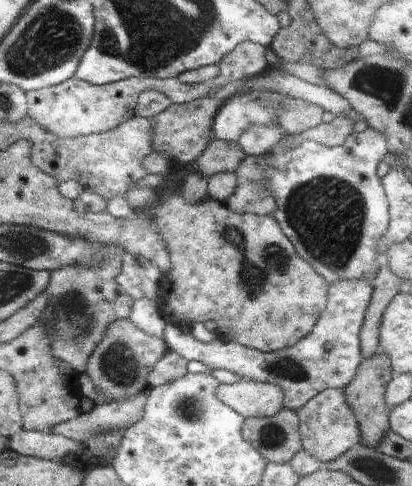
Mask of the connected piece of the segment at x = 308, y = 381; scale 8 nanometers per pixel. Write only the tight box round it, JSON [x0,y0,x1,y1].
[162,278,372,410]

